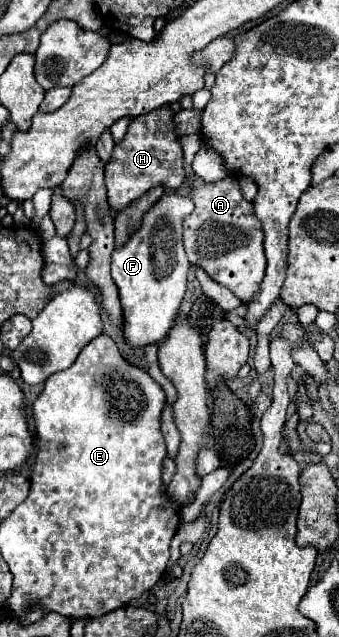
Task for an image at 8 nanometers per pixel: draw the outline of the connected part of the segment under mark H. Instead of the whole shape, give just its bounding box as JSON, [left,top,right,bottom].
[105,107,183,213]

